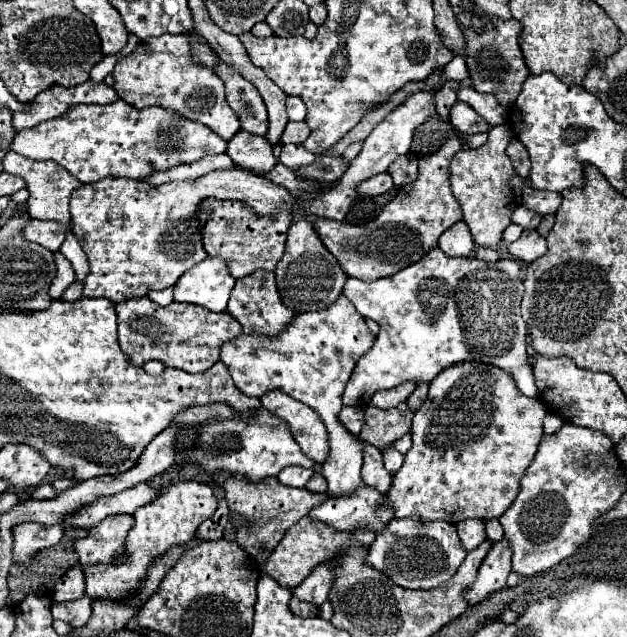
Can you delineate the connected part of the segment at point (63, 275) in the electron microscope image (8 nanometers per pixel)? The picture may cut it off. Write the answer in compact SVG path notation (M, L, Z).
M59 251L53 253L53 255L55 255L55 265L57 265L57 275L55 275L53 283L51 283L49 295L51 295L53 299L59 299L59 297L63 295L63 291L75 281L75 271L73 271L71 263L69 263Z

